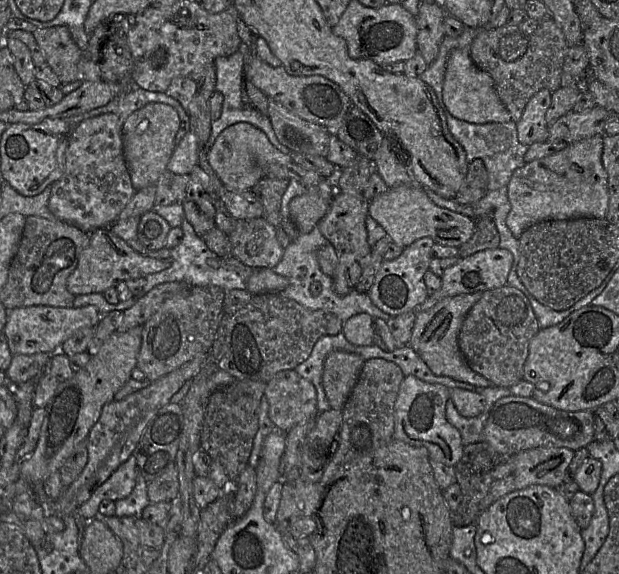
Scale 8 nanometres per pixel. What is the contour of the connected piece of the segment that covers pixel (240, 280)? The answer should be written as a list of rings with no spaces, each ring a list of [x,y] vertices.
[[[186,218],[183,219],[180,227],[183,231],[183,237],[181,242],[171,249],[170,266],[167,269],[145,277],[146,285],[141,291],[141,296],[155,286],[165,282],[183,282],[196,286],[213,285],[224,289],[224,291],[246,289],[248,279],[255,271],[254,268],[243,264],[235,257],[219,257],[216,253],[212,252],[205,244],[203,238],[196,234]]]

